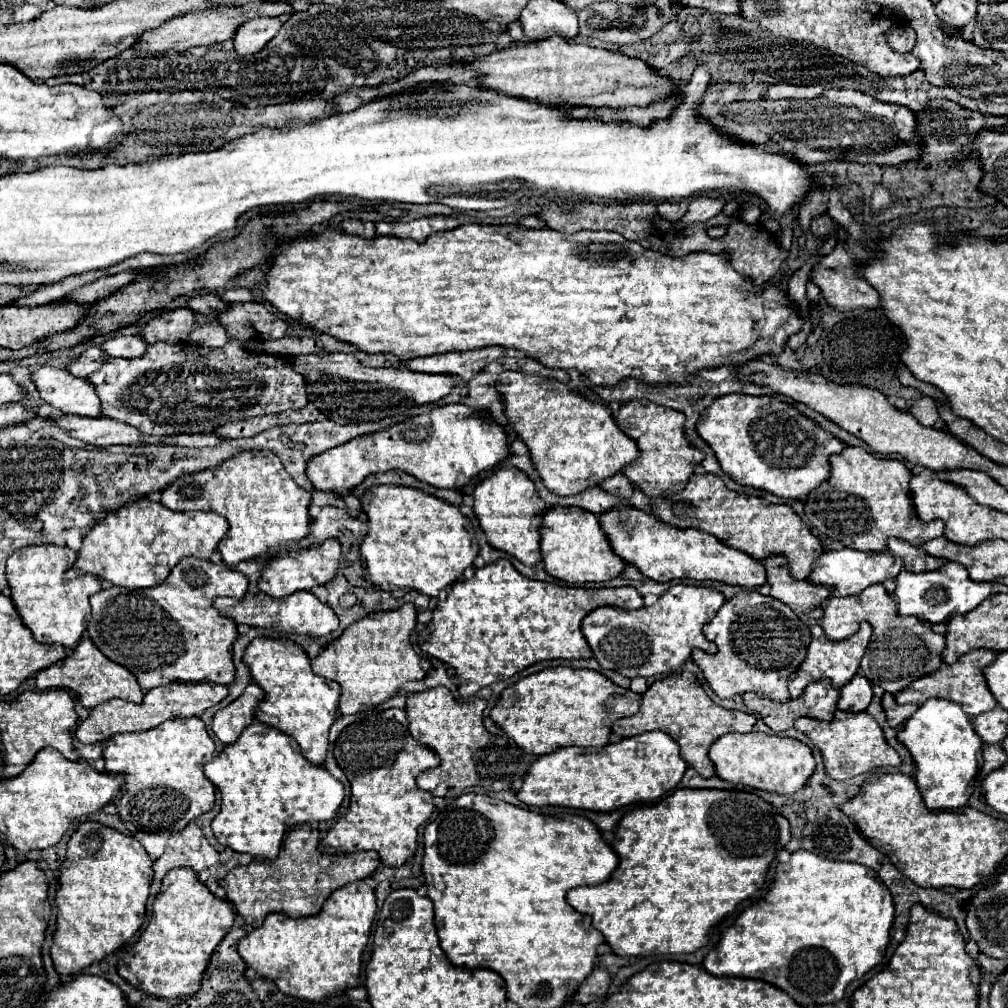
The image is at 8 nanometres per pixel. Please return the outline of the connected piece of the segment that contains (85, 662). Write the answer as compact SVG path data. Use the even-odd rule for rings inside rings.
M82 636L80 644L72 650L72 656L66 656L62 662L52 664L50 668L38 672L36 676L36 686L40 690L48 690L48 688L68 688L72 690L82 706L86 708L94 708L100 702L112 700L112 698L124 698L128 702L142 702L142 688L136 684L136 676L132 676L132 672L128 672L124 666L104 658L98 648L92 644L92 640L88 640L88 636Z

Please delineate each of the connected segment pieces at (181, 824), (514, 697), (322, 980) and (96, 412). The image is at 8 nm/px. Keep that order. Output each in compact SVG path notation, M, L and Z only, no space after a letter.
M172 718L140 734L116 734L104 742L106 772L124 774L124 786L114 798L118 816L150 834L180 832L214 806L214 786L204 776L204 764L214 758L214 742L200 718Z
M558 666L526 676L507 687L498 698L497 703L501 704L490 710L490 718L526 754L542 756L564 746L600 748L608 744L610 724L618 718L614 710L606 708L606 700L616 694L628 698L634 692L616 686L600 672Z
M364 880L350 882L334 890L314 916L290 918L280 912L268 914L262 926L238 940L236 950L248 968L276 982L284 994L322 1002L330 994L358 986L362 952L370 938L374 914L374 890Z
M40 366L32 372L32 382L36 384L40 398L64 414L102 416L96 390L86 384L84 378L76 378L64 368Z

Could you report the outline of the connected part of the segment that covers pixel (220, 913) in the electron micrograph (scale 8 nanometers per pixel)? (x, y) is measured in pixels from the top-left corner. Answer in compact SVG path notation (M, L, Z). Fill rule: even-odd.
M176 868L162 880L146 930L118 960L118 974L134 988L158 998L192 996L200 988L200 980L212 952L232 924L232 906L218 900L202 882L198 882L192 868Z

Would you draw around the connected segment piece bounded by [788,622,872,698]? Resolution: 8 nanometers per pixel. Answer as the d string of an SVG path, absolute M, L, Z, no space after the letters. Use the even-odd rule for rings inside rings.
M862 622L862 624L860 624L860 630L858 630L854 636L850 636L850 638L846 638L846 640L840 640L840 642L828 640L818 624L812 626L812 642L810 642L810 646L808 646L808 654L806 654L804 662L796 668L796 672L794 672L794 674L790 676L790 680L788 680L790 698L800 696L806 684L816 682L816 680L822 680L822 678L830 680L830 684L832 684L834 688L838 688L838 690L840 690L844 684L848 684L850 678L856 674L856 670L858 670L858 666L860 666L860 660L862 660L862 656L864 656L864 650L866 650L866 646L868 646L870 636L872 636L872 626L870 626L868 622Z

